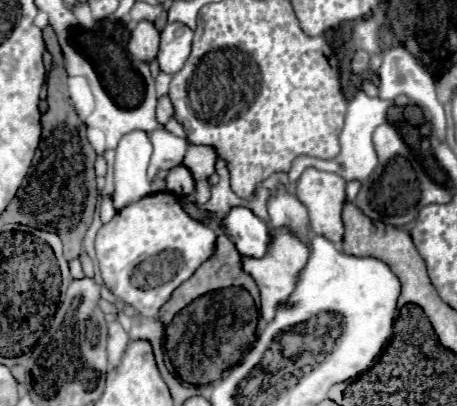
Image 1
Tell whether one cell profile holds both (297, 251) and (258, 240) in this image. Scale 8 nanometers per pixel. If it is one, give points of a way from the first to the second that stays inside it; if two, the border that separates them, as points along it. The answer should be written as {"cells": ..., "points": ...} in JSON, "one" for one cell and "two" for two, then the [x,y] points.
{"cells":"two","points":[[243,257],[251,257],[254,259],[261,259],[262,257],[265,257],[266,253],[268,253],[269,244],[272,244],[273,241],[272,228]]}

